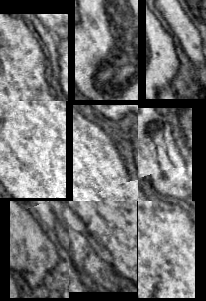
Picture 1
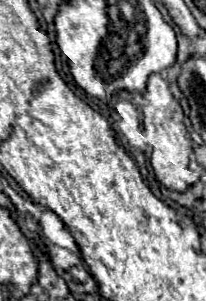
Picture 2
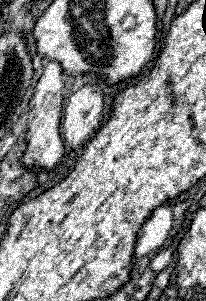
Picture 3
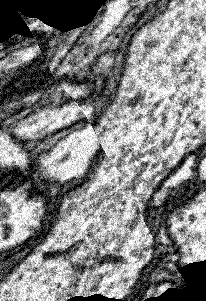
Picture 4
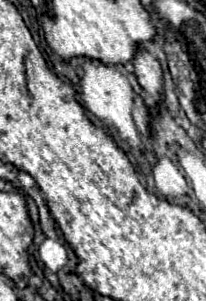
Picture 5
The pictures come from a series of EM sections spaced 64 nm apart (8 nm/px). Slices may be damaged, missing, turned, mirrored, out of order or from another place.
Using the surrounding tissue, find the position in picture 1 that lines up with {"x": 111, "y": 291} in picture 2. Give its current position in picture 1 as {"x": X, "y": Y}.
{"x": 113, "y": 267}

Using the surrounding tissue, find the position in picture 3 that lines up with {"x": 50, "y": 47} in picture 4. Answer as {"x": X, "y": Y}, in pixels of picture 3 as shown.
{"x": 5, "y": 125}

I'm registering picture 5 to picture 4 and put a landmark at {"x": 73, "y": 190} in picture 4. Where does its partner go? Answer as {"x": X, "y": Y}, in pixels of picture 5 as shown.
{"x": 84, "y": 106}

